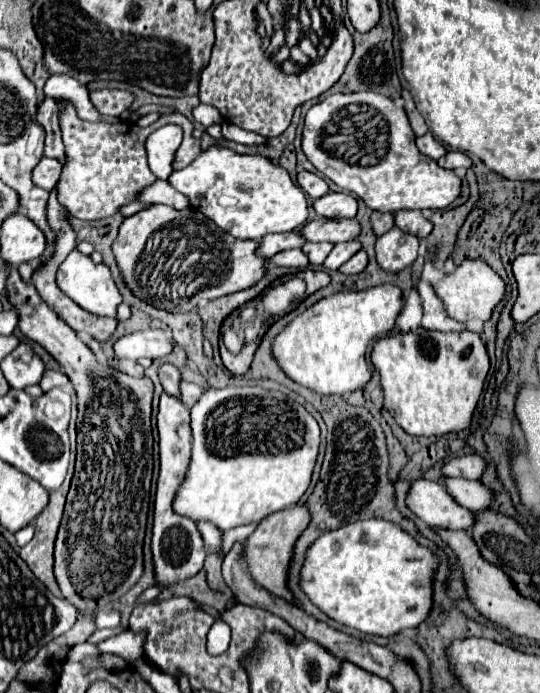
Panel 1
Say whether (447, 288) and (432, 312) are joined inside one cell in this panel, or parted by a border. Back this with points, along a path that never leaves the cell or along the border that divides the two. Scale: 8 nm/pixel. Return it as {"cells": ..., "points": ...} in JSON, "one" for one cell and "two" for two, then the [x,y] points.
{"cells":"two","points":[[432,284],[435,294],[438,296],[438,299],[441,299],[446,315],[453,320],[458,320],[468,325]]}

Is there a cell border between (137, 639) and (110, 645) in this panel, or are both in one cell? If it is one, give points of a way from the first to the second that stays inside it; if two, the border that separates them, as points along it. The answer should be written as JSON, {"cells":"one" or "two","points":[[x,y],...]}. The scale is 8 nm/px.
{"cells":"one","points":[[134,644]]}

